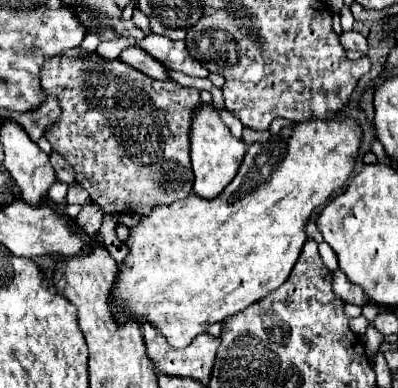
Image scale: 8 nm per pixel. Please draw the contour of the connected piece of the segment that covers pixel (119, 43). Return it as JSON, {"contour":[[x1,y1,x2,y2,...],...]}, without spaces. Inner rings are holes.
{"contour":[[130,38,106,40,106,42,102,42,102,44,96,48,96,52,100,52,100,56,104,56,104,58,108,60,108,58,116,58,118,52,122,52,124,48,128,48,128,46,132,46,132,44,136,44,136,40,130,40]]}

